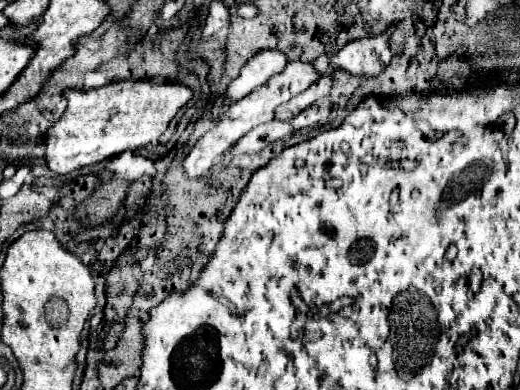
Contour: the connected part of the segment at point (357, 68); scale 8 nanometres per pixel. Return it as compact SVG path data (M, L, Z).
M390 26L386 32L362 40L354 40L346 44L338 54L330 58L332 74L336 70L344 70L350 76L376 76L380 70L390 62L392 50L390 50L390 40L392 34L396 32L396 26Z

